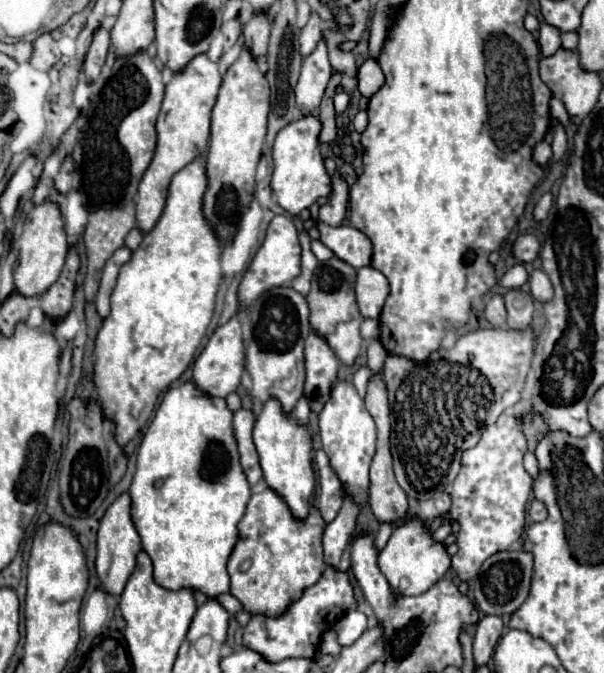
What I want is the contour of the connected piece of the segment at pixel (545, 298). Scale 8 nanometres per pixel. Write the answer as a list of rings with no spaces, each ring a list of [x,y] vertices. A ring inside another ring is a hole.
[[[534,271],[530,275],[530,287],[532,287],[532,297],[540,303],[552,301],[552,283],[544,271]]]

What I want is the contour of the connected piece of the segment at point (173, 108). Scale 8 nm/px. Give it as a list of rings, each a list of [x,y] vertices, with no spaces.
[[[200,53],[200,57],[194,57],[192,61],[188,61],[188,65],[184,67],[184,73],[172,73],[170,83],[166,85],[162,111],[156,121],[156,135],[158,135],[156,151],[138,187],[136,219],[144,233],[148,233],[156,225],[164,209],[168,183],[172,175],[176,175],[182,167],[186,167],[198,155],[206,153],[208,137],[210,137],[210,113],[216,103],[220,83],[222,83],[222,75],[220,75],[218,63],[210,61],[206,53]]]

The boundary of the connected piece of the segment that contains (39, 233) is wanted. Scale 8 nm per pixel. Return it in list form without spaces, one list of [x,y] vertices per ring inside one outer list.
[[[50,201],[36,205],[26,215],[22,235],[14,243],[14,255],[16,255],[14,283],[16,283],[16,291],[26,295],[26,297],[44,293],[60,277],[60,273],[64,269],[66,253],[68,253],[68,239],[66,239],[66,227],[64,227],[60,207],[56,203],[50,203]]]

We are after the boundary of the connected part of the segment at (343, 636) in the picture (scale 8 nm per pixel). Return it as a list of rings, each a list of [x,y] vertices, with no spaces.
[[[358,609],[348,611],[340,621],[336,621],[334,629],[340,645],[352,645],[368,629],[368,617]]]

